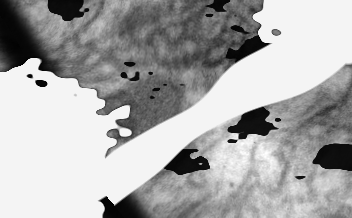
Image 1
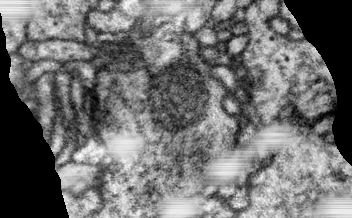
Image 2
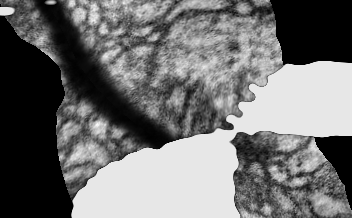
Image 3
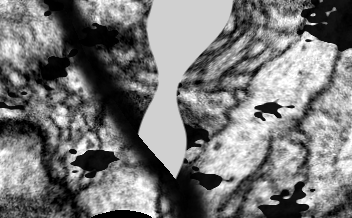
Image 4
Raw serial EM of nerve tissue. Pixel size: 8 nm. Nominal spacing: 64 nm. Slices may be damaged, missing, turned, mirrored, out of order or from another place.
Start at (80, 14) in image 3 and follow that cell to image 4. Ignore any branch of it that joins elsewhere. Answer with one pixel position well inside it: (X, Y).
(63, 116)

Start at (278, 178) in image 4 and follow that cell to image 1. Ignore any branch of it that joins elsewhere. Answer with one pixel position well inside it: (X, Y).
(269, 166)

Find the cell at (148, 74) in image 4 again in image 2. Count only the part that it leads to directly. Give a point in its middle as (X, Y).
(205, 37)

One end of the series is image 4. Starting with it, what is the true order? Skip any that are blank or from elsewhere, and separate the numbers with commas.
4, 1, 2, 3

